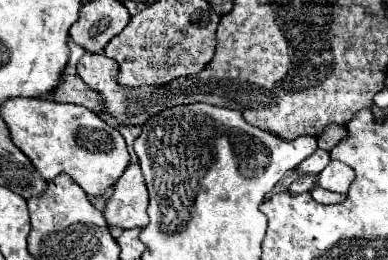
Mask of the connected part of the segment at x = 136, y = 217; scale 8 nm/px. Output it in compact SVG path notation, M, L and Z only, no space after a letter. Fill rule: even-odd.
M130 163L124 175L114 185L104 217L108 225L120 229L148 225L148 191L138 163Z

